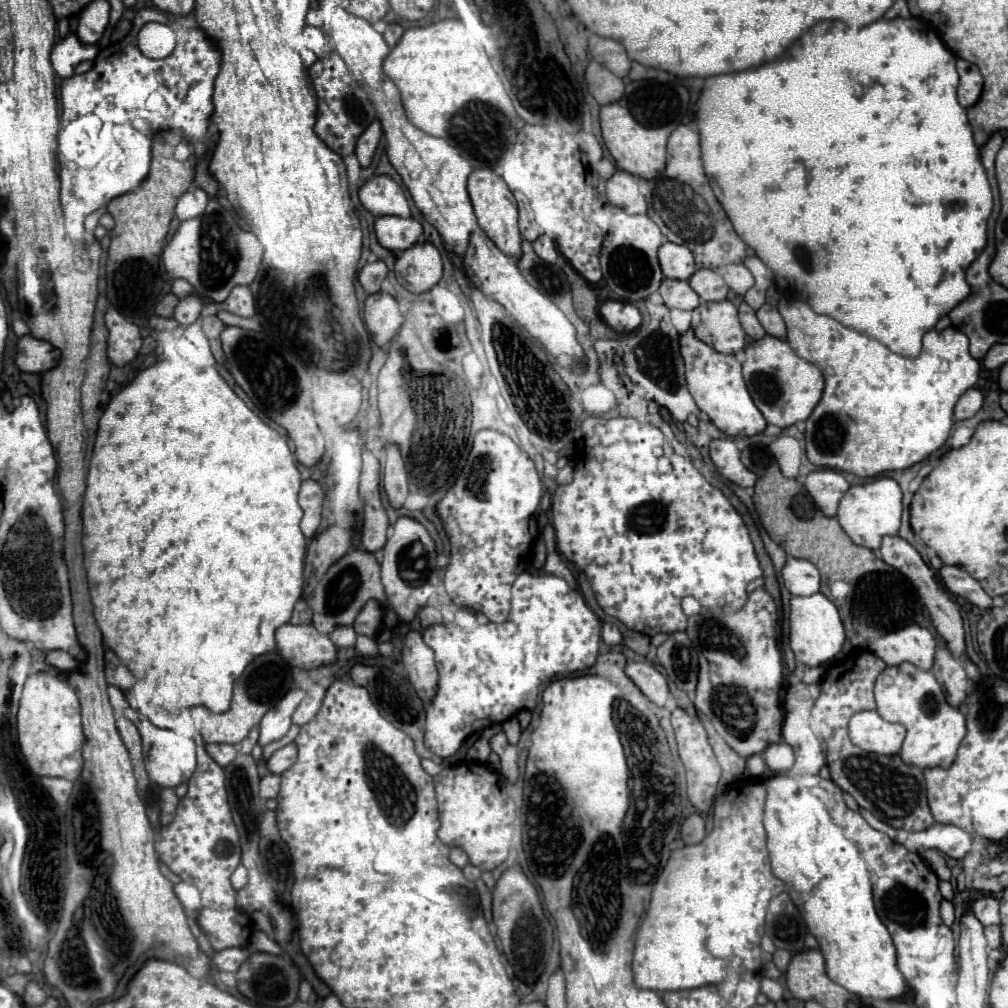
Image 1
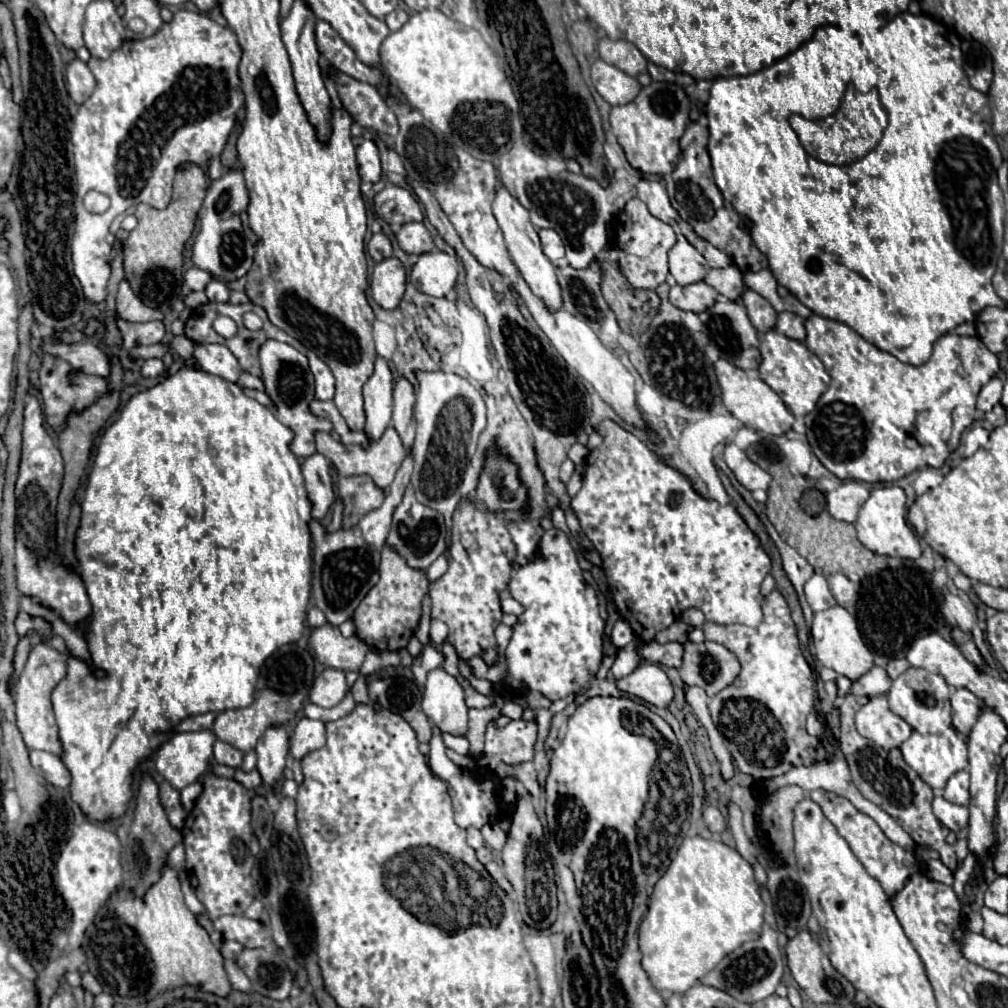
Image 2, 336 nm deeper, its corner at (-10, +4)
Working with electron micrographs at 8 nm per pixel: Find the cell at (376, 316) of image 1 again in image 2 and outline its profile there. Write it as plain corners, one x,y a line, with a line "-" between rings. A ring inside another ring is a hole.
393,256
377,262
371,276
371,292
379,306
397,308
405,292
405,266

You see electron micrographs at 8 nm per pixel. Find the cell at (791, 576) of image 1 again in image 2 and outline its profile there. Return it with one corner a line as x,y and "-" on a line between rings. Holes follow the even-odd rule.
813,574
813,578
805,584
805,596
807,596
807,602
813,612
821,612
821,610
827,610
837,604
827,586
825,576
821,576
821,574

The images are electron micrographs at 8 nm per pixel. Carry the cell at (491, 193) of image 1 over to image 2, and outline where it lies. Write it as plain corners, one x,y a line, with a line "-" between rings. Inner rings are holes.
499,186
497,190
497,196
495,196
495,202
493,202
493,214
497,218
497,224
505,236
505,244
507,244
507,250
511,254
511,260
513,264
517,266
521,278
527,282
527,286
531,288
531,292
543,300
543,304
547,306
549,312
557,312
561,310
561,288
559,288
559,282
557,282
557,274
555,274
555,266
551,264
551,260
543,254
541,250
541,242
539,242
539,236
537,236
537,230
535,226
531,224
529,216
527,216
527,210
503,188

